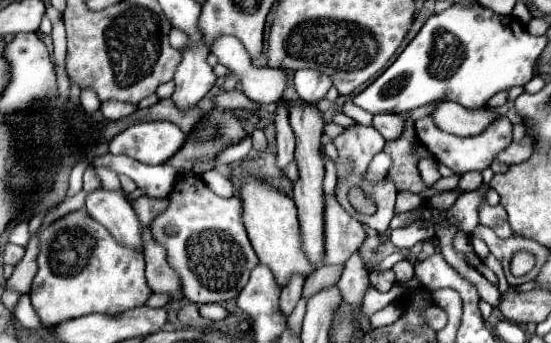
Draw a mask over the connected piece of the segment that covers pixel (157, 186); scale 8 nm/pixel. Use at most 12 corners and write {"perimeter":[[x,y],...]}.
{"perimeter":[[101,155],[95,167],[113,167],[145,197],[169,197],[177,171],[143,165],[125,155]]}

